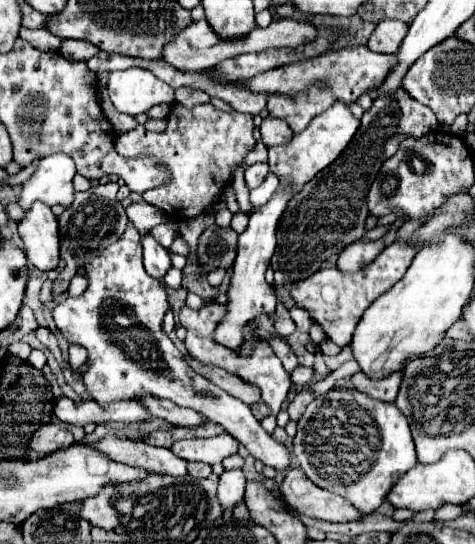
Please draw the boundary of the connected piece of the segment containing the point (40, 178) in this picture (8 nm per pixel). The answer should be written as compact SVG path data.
M62 152L44 156L34 176L24 182L18 204L24 210L28 210L36 200L48 206L54 204L70 206L70 202L74 200L74 188L72 188L74 174L76 174L76 166L70 156Z

